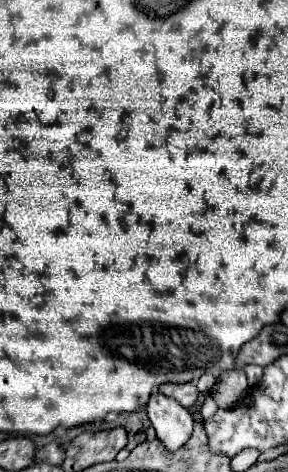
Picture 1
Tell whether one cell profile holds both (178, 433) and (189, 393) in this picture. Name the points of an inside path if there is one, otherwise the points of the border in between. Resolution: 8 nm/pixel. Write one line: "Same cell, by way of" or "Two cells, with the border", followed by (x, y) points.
Two cells, with the border (157, 390), (162, 395), (168, 396), (170, 399), (175, 399), (179, 404), (181, 404), (181, 406), (184, 406), (185, 408), (189, 409)

